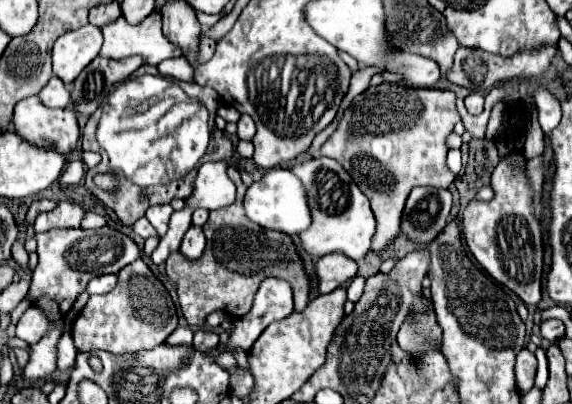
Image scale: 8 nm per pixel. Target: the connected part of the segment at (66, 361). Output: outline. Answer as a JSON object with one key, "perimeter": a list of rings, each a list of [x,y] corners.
{"perimeter":[[[63,333],[59,343],[57,343],[57,363],[59,363],[59,371],[67,371],[73,367],[75,363],[75,355],[77,355],[77,349],[73,345],[73,339],[69,333]]]}

